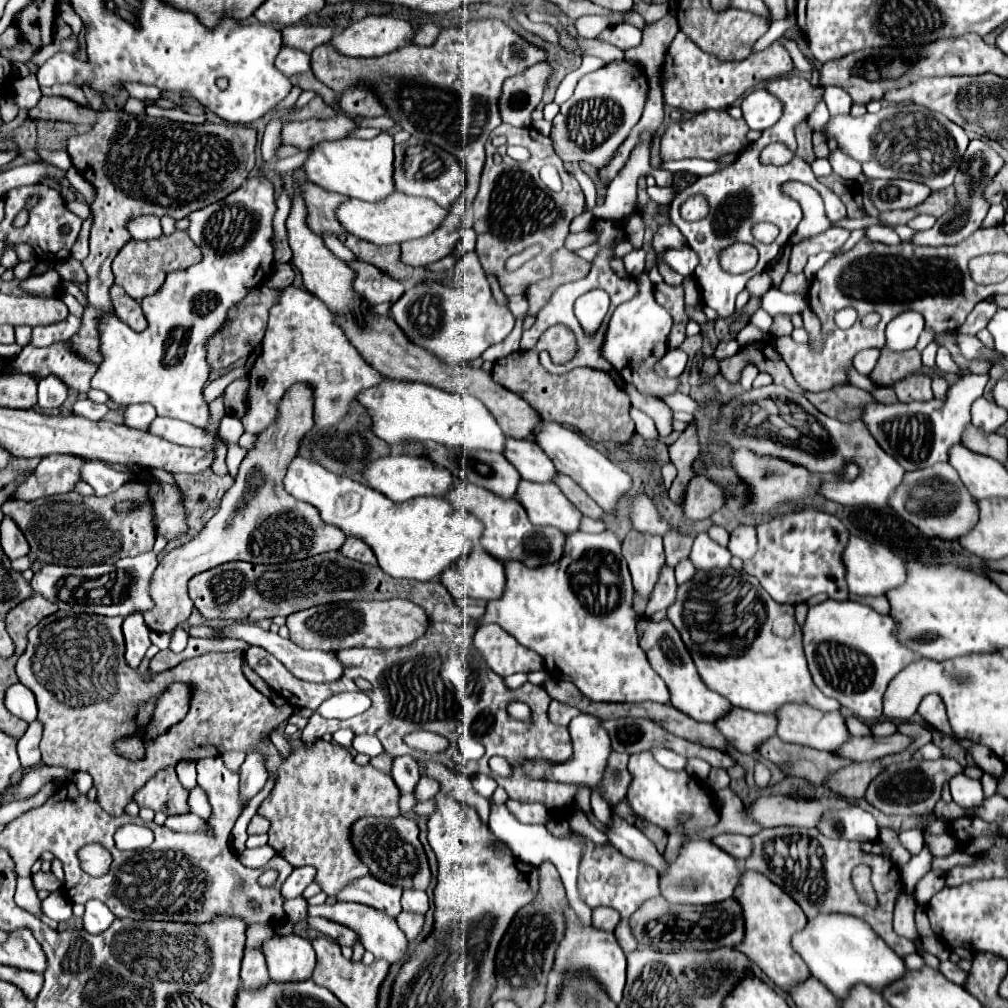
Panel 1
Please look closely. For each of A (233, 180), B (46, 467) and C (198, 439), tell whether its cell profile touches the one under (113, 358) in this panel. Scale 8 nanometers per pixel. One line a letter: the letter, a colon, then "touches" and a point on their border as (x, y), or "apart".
A: touches (223, 198)
B: apart
C: touches (181, 420)

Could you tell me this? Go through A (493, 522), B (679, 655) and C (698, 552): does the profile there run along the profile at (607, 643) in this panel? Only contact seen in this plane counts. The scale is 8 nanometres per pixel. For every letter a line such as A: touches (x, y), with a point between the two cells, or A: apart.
A: touches (540, 565)
B: touches (650, 663)
C: apart

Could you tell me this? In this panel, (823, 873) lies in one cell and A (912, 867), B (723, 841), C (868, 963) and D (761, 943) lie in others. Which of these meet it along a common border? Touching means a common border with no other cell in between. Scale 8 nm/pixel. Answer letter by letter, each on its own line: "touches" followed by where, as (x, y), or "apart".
A: touches (901, 878)
B: touches (751, 849)
C: touches (863, 921)
D: touches (779, 886)

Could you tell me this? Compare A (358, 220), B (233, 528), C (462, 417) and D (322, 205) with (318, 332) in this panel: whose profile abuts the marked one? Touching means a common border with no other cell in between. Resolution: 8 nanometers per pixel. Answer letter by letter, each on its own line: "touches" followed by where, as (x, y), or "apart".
A: apart
B: touches (282, 397)
C: touches (369, 386)
D: apart

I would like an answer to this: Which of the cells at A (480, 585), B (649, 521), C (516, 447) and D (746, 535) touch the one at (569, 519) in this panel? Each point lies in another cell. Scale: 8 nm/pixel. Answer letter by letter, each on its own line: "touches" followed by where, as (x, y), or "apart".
A: apart
B: apart
C: touches (535, 481)
D: apart

